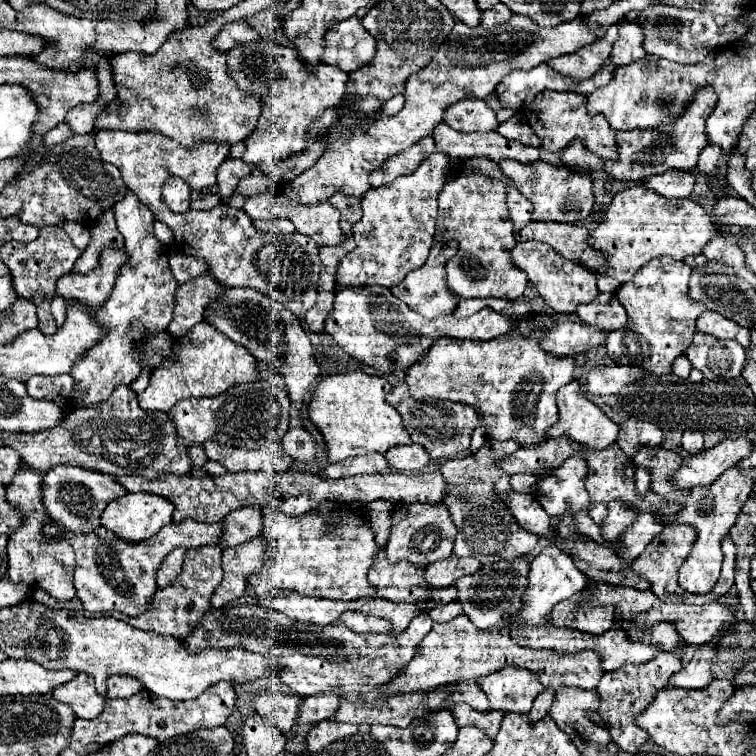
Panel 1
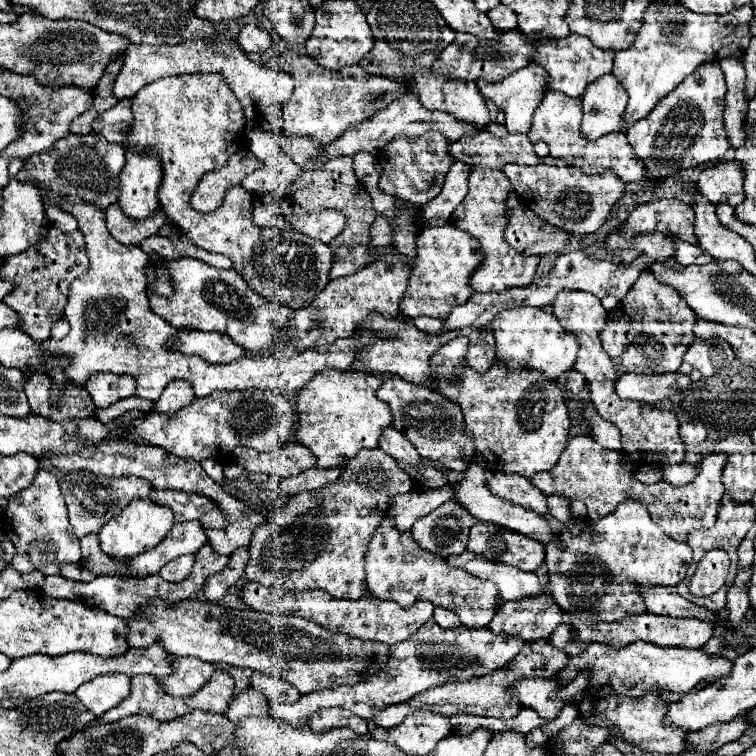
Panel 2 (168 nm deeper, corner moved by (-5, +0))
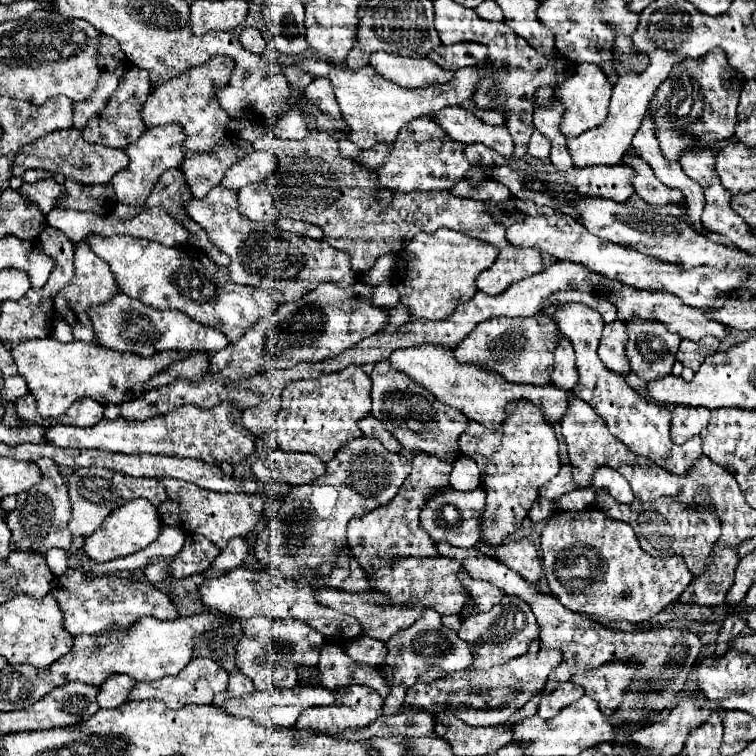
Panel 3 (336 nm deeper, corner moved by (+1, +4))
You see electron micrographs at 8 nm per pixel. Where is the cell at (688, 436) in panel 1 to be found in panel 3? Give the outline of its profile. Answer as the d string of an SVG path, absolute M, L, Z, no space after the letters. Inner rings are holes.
M676 406L672 410L670 422L670 436L674 444L684 444L692 436L698 436L710 420L708 408L692 408L692 406Z

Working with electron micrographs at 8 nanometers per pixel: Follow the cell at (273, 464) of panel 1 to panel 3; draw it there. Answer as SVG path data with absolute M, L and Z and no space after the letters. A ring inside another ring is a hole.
M274 450L270 458L258 460L252 464L254 474L264 484L282 482L288 486L310 484L318 476L326 474L326 464L314 454L292 454L284 450Z

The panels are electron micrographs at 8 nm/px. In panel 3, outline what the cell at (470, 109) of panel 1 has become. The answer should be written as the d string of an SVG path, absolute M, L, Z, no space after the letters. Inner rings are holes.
M374 52L368 64L386 80L402 88L422 88L430 84L444 84L452 78L452 72L440 68L428 58L402 58L386 52Z

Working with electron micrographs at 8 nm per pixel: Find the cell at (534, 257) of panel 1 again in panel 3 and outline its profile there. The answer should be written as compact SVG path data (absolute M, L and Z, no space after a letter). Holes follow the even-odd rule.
M564 304L554 312L554 320L560 328L560 332L572 340L576 350L576 368L578 368L578 382L574 386L574 394L582 400L586 400L602 420L606 420L606 426L614 438L618 438L630 452L636 456L644 456L658 464L660 468L668 468L668 472L680 474L686 472L686 468L692 468L696 460L700 460L702 454L702 440L699 436L690 438L686 443L677 445L670 440L670 410L664 406L652 404L646 398L642 398L638 392L634 392L622 376L616 376L614 372L608 372L608 368L598 358L598 342L604 328L602 316L584 306L584 304Z

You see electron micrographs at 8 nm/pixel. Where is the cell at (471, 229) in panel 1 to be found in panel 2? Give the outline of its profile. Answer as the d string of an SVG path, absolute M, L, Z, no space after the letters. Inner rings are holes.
M472 168L470 172L470 190L466 198L458 204L458 208L450 216L450 224L472 234L484 252L484 260L470 276L470 286L474 292L502 292L508 288L528 286L534 278L538 256L520 256L508 242L504 242L504 226L508 226L508 212L506 200L510 196L512 184L502 170L496 168Z

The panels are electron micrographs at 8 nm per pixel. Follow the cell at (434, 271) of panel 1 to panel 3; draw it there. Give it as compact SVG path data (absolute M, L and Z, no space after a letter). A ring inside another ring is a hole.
M440 228L434 234L418 234L400 254L398 270L392 278L394 288L400 294L400 302L410 308L414 320L442 320L454 312L454 308L478 292L476 276L494 264L498 248L472 240L462 232Z

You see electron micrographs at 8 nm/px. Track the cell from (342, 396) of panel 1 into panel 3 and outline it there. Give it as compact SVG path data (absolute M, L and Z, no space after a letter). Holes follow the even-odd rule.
M360 366L322 374L320 378L290 382L282 392L282 410L276 418L278 448L288 452L310 452L322 462L328 462L348 440L362 436L358 420L370 414L370 388L370 376Z

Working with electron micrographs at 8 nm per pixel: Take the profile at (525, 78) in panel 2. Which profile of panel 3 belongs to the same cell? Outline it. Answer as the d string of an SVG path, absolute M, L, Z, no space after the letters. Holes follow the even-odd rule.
M304 60L298 64L304 72L312 74L314 78L324 76L332 82L336 100L340 104L342 118L350 126L350 140L360 148L372 148L374 144L394 144L398 132L402 126L406 126L410 120L438 112L446 106L460 106L464 100L468 100L474 94L476 82L480 76L498 74L498 70L482 70L482 68L462 68L454 72L454 80L430 88L400 88L398 84L378 76L378 72L370 66L358 68L358 70L342 70L340 66L332 66L320 60Z

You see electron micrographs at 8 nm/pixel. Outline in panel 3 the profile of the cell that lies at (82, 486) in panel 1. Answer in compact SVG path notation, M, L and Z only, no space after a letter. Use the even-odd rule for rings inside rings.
M114 472L112 478L98 478L98 476L84 476L82 478L78 474L72 474L68 478L68 490L70 490L70 502L72 502L72 520L68 526L70 526L74 536L82 536L82 538L90 536L112 510L126 504L128 500L146 498L154 508L158 508L168 498L160 480L132 478L132 476L124 476L120 472Z

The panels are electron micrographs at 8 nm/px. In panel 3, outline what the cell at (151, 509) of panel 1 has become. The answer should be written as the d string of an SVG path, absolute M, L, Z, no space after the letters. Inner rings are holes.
M136 498L130 504L122 504L122 508L116 508L114 512L110 512L110 516L106 516L102 526L94 534L84 538L84 554L94 562L108 562L114 558L130 556L146 548L148 544L152 544L158 538L160 528L162 528L162 522L156 508L148 500Z

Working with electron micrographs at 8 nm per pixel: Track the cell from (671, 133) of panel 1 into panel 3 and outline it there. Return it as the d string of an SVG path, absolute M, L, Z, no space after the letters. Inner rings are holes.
M710 50L698 60L682 60L670 72L670 76L658 86L654 94L654 116L656 116L656 138L660 150L668 160L678 160L680 152L700 144L716 144L728 140L734 134L738 96L744 86L744 76L736 72L728 60L726 52Z

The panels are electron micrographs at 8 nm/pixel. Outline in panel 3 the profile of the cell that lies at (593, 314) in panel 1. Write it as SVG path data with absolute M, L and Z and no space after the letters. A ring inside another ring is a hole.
M620 320L606 324L598 348L598 356L604 362L604 366L620 376L630 374L630 362L626 360L626 324Z

